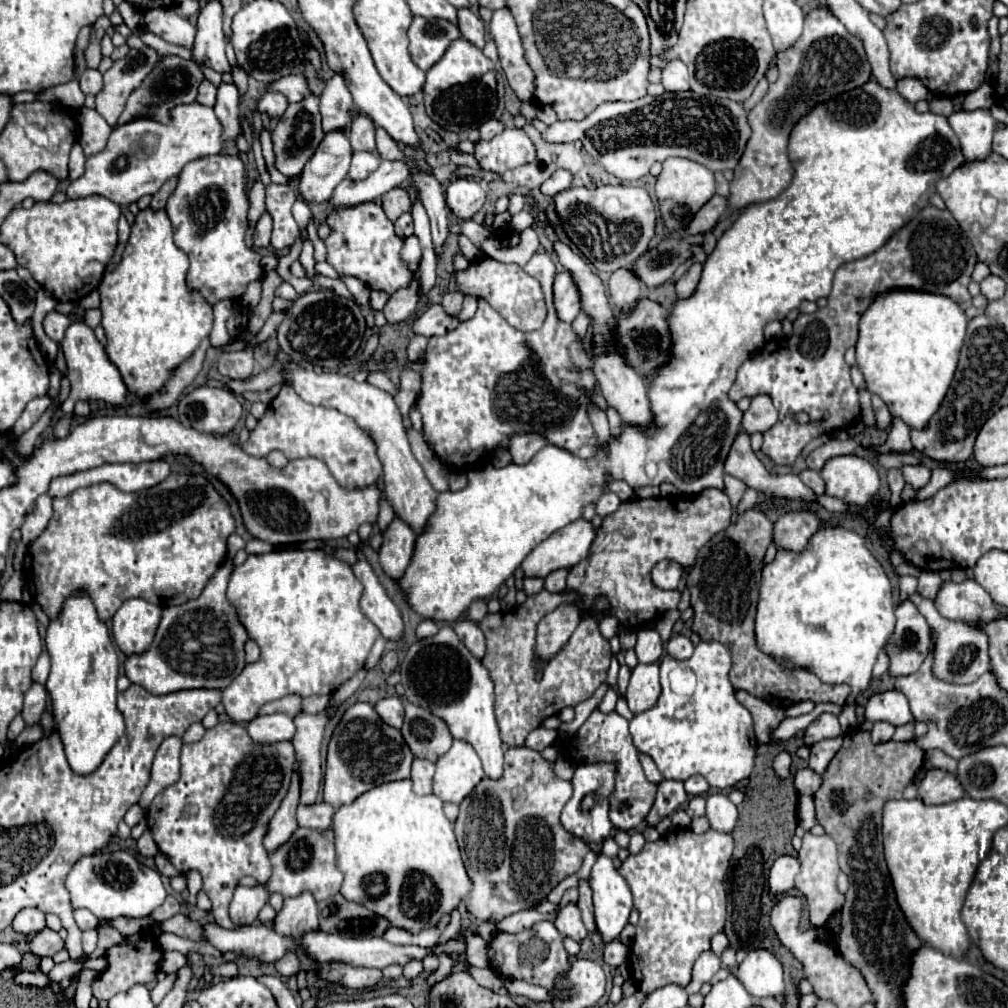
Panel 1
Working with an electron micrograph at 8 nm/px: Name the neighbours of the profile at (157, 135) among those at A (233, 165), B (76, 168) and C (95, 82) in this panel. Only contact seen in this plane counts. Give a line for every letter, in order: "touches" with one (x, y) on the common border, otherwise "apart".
A: touches (214, 154)
B: touches (81, 173)
C: apart

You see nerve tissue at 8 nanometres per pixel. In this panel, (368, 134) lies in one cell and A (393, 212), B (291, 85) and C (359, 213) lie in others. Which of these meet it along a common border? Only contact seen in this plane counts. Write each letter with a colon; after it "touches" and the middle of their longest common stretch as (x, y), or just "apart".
A: apart
B: apart
C: apart

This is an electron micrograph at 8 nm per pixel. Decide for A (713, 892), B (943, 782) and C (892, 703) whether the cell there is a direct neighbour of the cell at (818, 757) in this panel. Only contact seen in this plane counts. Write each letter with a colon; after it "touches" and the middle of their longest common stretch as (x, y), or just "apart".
A: apart
B: apart
C: apart

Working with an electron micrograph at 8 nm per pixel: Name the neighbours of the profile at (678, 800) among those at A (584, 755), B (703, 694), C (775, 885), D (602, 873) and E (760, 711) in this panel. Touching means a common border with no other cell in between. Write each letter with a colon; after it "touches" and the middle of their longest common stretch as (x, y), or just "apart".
A: touches (653, 801)
B: touches (673, 780)
C: apart
D: apart
E: apart

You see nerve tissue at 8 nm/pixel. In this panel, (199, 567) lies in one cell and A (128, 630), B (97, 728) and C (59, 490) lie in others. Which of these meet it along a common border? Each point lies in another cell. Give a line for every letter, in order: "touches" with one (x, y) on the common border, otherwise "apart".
A: touches (139, 598)
B: touches (89, 598)
C: touches (115, 486)

